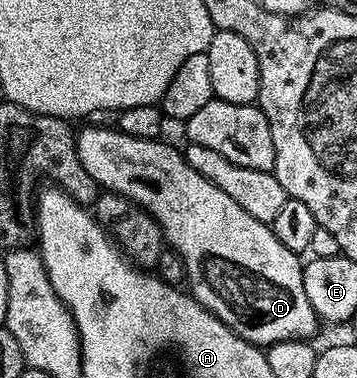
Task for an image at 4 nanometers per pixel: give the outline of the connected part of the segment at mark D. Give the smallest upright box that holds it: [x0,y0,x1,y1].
[77,127,319,349]

